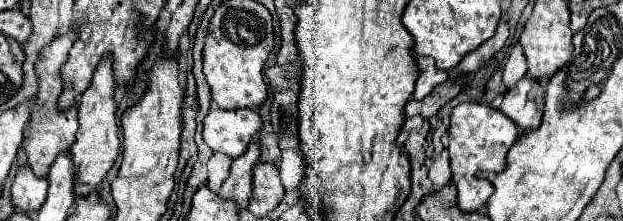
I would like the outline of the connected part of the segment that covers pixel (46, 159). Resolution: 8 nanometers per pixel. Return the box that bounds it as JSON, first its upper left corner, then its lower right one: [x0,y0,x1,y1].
[24,27,78,177]

